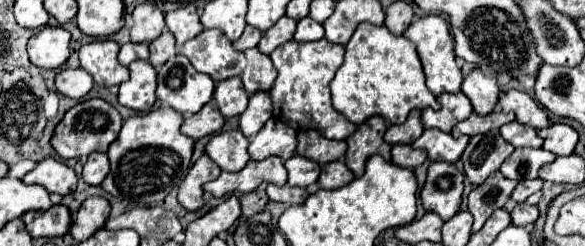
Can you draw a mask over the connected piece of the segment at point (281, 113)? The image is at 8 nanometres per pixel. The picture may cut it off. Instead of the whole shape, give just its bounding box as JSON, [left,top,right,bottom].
[269,37,357,139]

